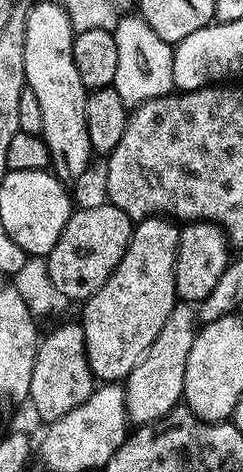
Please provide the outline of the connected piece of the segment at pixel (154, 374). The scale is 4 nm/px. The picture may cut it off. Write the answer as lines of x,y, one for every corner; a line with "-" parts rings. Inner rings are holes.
178,301
162,331
145,355
144,360
133,369
124,382
125,407
132,425
157,422
182,401
185,389
187,359
191,354
197,331
197,312
188,302

